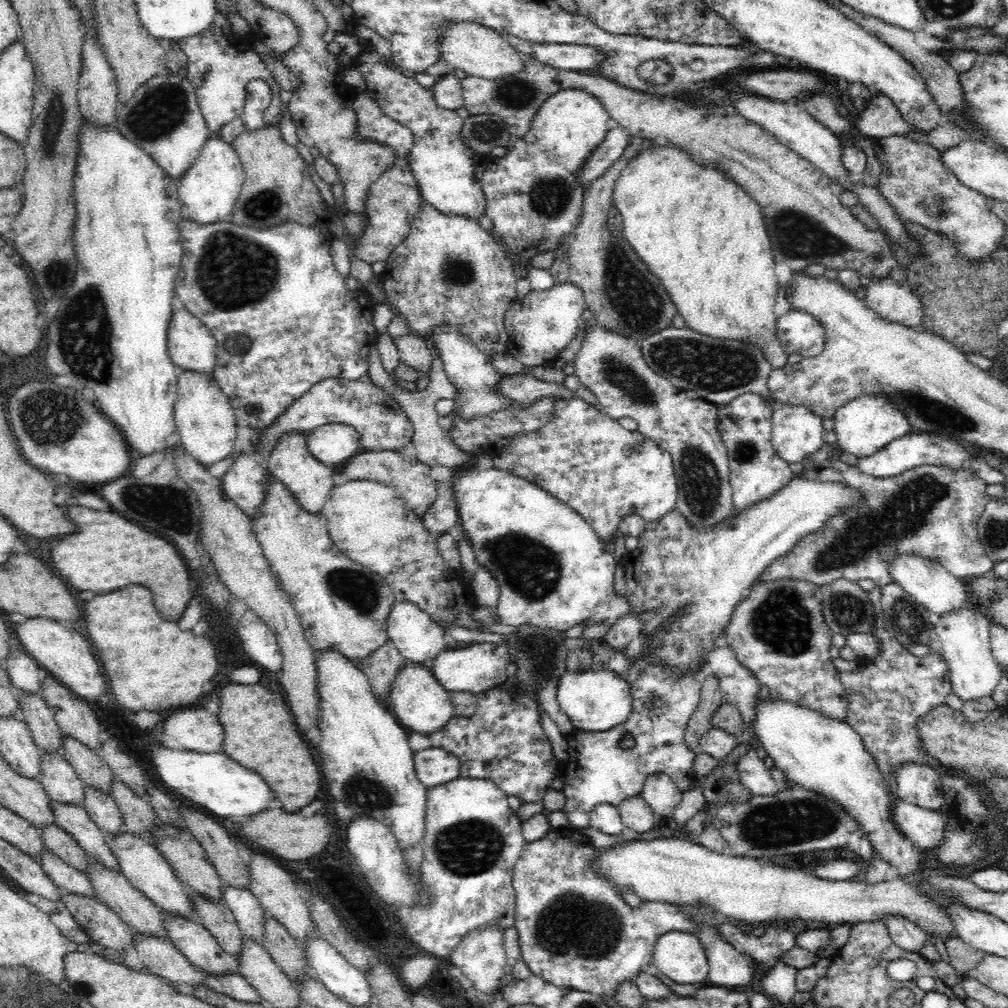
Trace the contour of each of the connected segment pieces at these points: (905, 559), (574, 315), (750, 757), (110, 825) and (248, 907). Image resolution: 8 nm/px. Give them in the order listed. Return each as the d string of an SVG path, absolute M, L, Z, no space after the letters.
M898 554L890 558L888 567L893 582L901 586L917 604L922 605L929 612L942 616L946 612L968 608L970 604L976 603L975 599L971 598L966 582L952 576L939 562L915 554Z
M554 284L548 290L531 289L528 294L516 297L504 313L504 326L509 343L506 352L524 366L546 367L577 336L582 324L580 316L587 309L583 290L575 284Z
M754 750L742 754L738 758L736 770L743 785L751 793L756 795L773 795L776 794L780 787L772 779L770 769L764 765L763 760L758 758Z
M84 786L84 791L86 798L83 806L98 829L110 836L120 834L123 827L122 813L112 795L87 786Z
M224 886L223 901L233 912L243 936L264 946L264 907L248 888Z

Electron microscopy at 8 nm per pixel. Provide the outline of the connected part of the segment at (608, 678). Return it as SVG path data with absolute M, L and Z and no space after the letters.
M611 669L570 671L562 674L557 689L557 701L561 712L571 721L574 730L598 732L614 729L628 720L632 713L631 685Z

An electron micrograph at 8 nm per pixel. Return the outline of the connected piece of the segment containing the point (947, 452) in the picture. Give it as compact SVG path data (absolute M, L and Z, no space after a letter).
M914 431L889 442L882 450L874 452L872 456L858 458L856 466L866 475L887 478L899 476L910 468L924 466L924 464L937 464L948 468L971 468L971 472L975 472L976 477L982 479L986 485L1005 483L1002 472L990 467L985 459L974 458L974 454L970 454L959 440L934 436L934 434L914 434Z

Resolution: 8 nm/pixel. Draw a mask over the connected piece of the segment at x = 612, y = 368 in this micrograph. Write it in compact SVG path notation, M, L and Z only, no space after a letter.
M590 323L590 326L586 330L584 334L584 341L582 343L582 347L575 354L575 357L572 359L572 363L574 363L574 375L579 378L581 382L581 386L588 387L594 395L596 395L596 399L598 399L598 403L600 403L600 407L602 407L602 411L606 413L610 418L632 418L635 420L638 425L638 432L641 432L646 438L657 442L662 450L669 452L671 454L673 465L675 468L675 472L677 475L677 483L678 483L678 498L676 502L675 509L688 521L690 526L695 526L696 528L705 528L708 530L710 526L716 526L718 522L724 521L724 518L727 518L731 514L732 508L732 484L730 483L730 466L729 466L729 456L727 453L726 445L722 442L720 435L717 431L717 418L719 414L717 413L718 405L715 403L711 403L705 400L700 399L690 399L686 397L686 393L682 388L678 388L674 386L670 380L664 378L660 375L656 374L655 370L652 370L648 363L645 361L643 357L641 346L638 342L634 341L632 338L625 338L620 334L616 334L614 332L610 332L604 327L596 324Z

